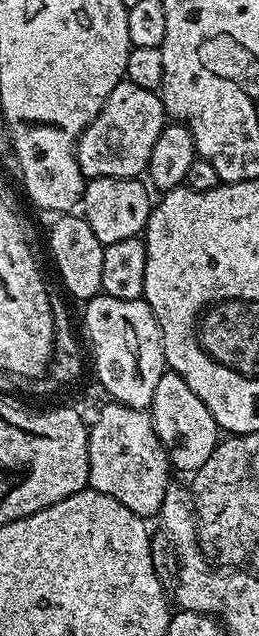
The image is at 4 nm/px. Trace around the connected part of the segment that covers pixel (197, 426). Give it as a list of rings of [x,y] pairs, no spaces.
[[[165,371],[155,385],[155,398],[151,398],[148,406],[149,417],[153,420],[155,434],[159,442],[165,447],[170,465],[186,474],[192,474],[211,458],[211,450],[215,450],[219,439],[219,429],[211,410],[203,406],[199,394],[179,378],[179,374]]]

